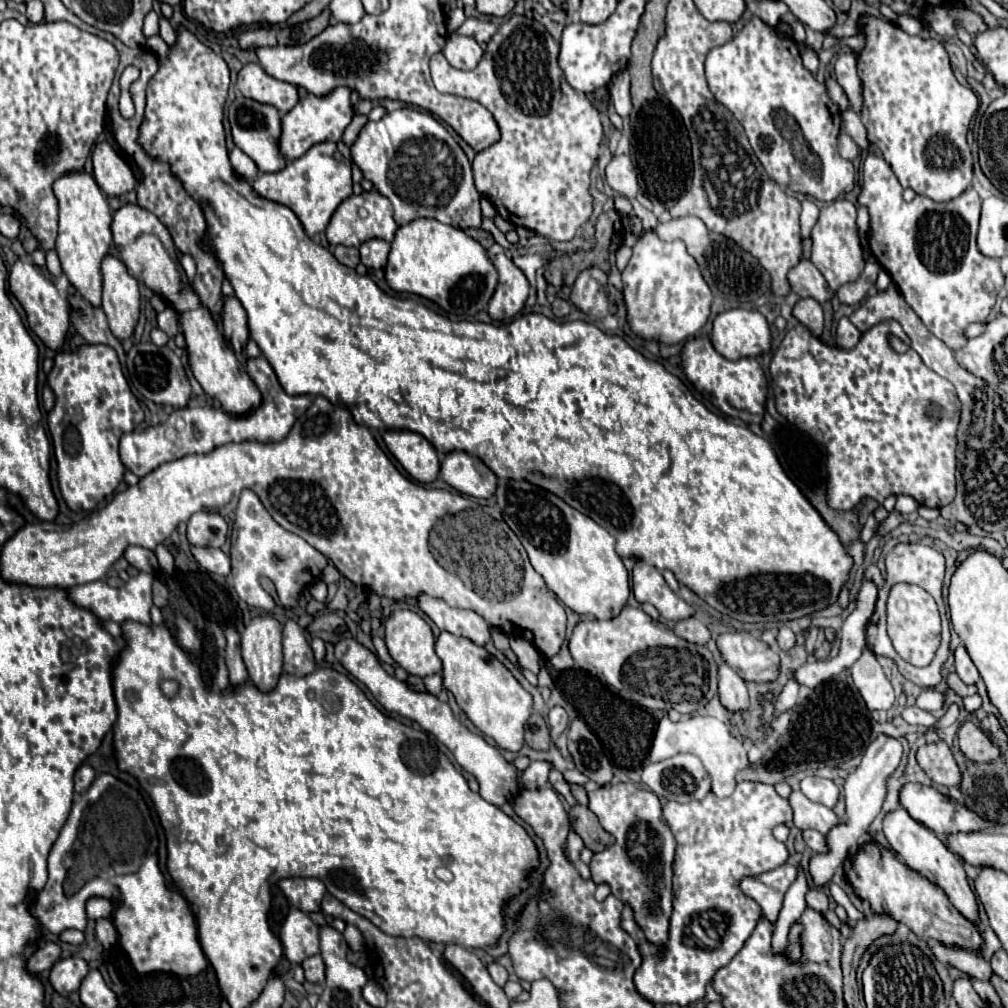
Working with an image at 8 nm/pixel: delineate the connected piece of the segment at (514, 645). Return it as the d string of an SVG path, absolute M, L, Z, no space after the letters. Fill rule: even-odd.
M511 637L511 649L515 651L521 667L531 669L533 673L539 673L539 667L543 665L543 661L541 661L539 651L531 643L527 643L525 639L519 639L519 637Z

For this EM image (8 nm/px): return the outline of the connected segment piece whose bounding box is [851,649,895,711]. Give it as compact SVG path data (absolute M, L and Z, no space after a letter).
M865 649L863 655L853 663L851 673L853 673L855 686L859 689L861 697L865 699L865 703L871 703L869 707L871 711L881 707L879 705L881 695L895 695L889 679L885 677L883 669L879 667L875 655L869 649Z

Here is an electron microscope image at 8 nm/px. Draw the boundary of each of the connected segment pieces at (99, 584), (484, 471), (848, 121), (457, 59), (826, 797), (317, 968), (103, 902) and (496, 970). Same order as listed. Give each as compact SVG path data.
M139 573L137 577L129 579L129 583L125 583L119 589L109 587L105 581L91 581L85 585L75 585L69 589L69 597L73 603L77 603L79 607L87 607L101 619L113 619L117 623L135 621L141 625L151 625L151 613L149 613L153 605L151 603L151 575L147 573Z
M453 451L445 457L441 463L441 477L459 493L477 499L489 499L497 489L497 477L493 471L483 461L463 451Z
M845 111L843 113L843 129L855 139L855 143L859 145L860 149L867 151L870 143L868 139L865 139L867 133L865 133L865 127L861 123L861 117L855 111Z
M451 33L447 37L447 45L443 49L443 55L447 57L447 61L461 71L471 71L477 67L477 63L483 57L483 49L479 47L479 43L471 37L463 37L463 35L455 35Z
M805 777L801 781L801 791L807 795L807 799L821 803L825 807L833 807L839 797L837 785L823 777Z
M313 955L313 957L307 957L303 963L303 969L305 969L305 979L309 983L323 983L325 981L325 963L321 959L321 955Z
M93 897L87 901L87 917L89 919L111 919L113 917L113 905L107 899Z
M491 963L491 965L489 965L489 975L491 975L491 979L493 979L499 987L505 987L505 983L507 983L507 979L509 979L507 969L505 969L503 965L499 965L499 963Z

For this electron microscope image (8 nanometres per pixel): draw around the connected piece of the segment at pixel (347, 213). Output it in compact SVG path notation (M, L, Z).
M363 191L361 195L351 195L337 207L327 227L327 241L329 245L359 247L363 241L369 241L369 239L393 241L395 231L397 231L397 223L393 221L393 207L389 199L379 195L377 191Z

